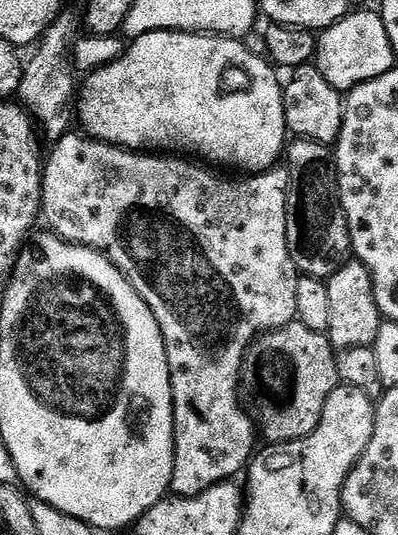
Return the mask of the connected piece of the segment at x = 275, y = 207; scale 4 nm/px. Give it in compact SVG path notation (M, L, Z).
M72 130L51 145L52 153L47 153L44 161L44 185L42 186L42 216L53 233L68 241L69 244L85 244L87 248L95 248L103 252L120 273L132 283L134 290L150 306L158 326L162 330L162 338L166 346L166 358L170 366L170 386L172 387L172 413L174 414L174 450L176 461L172 471L171 491L177 496L197 496L215 484L222 484L243 473L253 459L252 447L258 441L258 428L246 413L240 409L240 392L236 387L240 384L240 367L244 364L244 351L261 334L273 332L293 323L296 314L296 281L298 273L290 258L290 250L286 242L286 214L288 213L288 170L277 166L264 172L244 174L235 180L232 176L219 176L219 171L181 158L176 154L145 154L140 150L129 150L115 144L106 144L102 140L94 140L79 131Z

